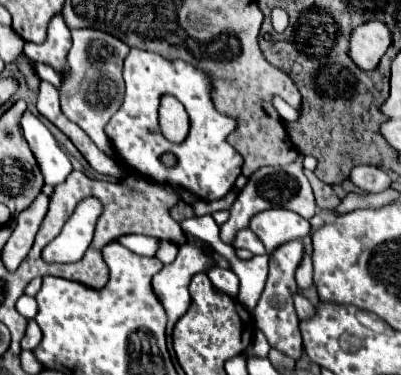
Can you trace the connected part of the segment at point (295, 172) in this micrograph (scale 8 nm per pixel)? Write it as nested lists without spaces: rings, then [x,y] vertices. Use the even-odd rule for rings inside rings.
[[[301,157],[293,163],[293,165],[285,165],[285,167],[261,167],[259,171],[255,171],[247,185],[241,189],[241,193],[237,195],[235,203],[231,205],[231,217],[227,223],[221,225],[221,233],[219,237],[223,239],[223,243],[233,245],[233,239],[237,235],[237,231],[247,229],[251,217],[255,217],[261,211],[267,209],[289,209],[293,213],[299,213],[303,219],[311,219],[315,215],[315,201],[313,201],[313,191],[311,185],[307,181],[307,177],[303,175],[303,167],[301,167]]]

